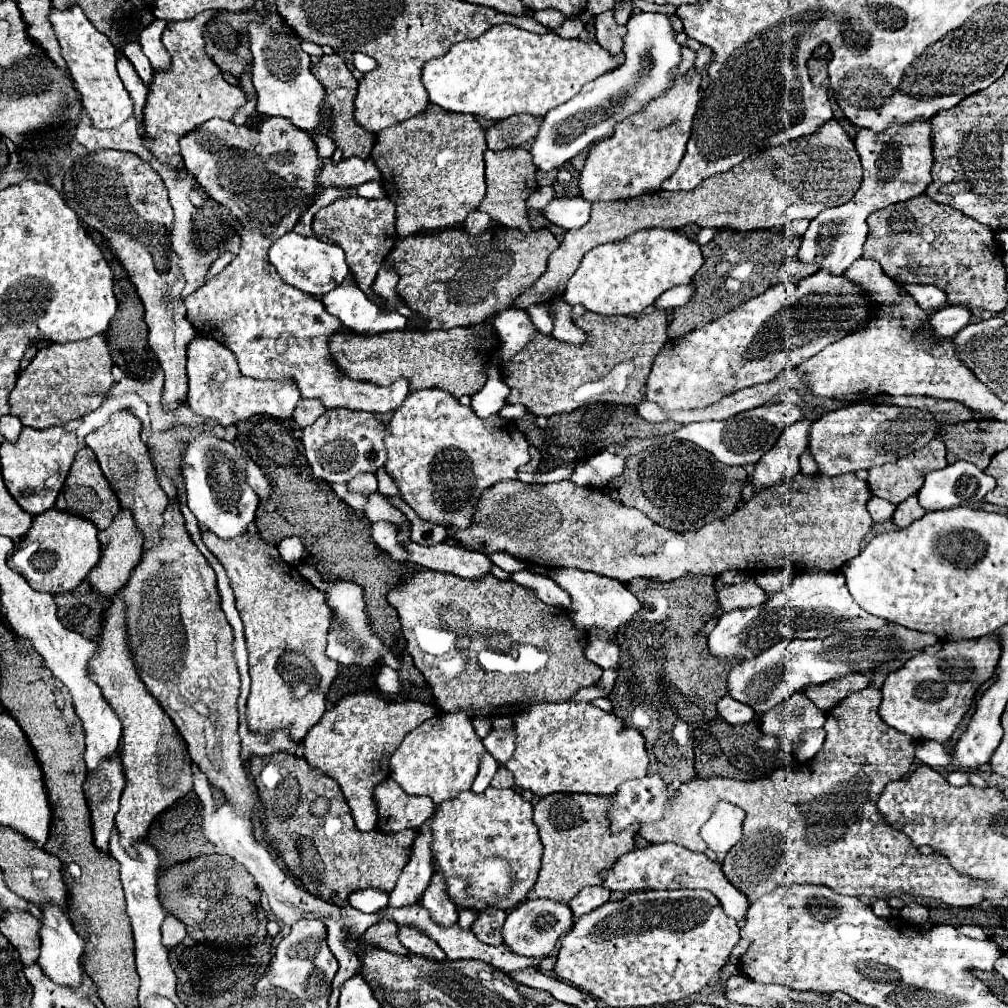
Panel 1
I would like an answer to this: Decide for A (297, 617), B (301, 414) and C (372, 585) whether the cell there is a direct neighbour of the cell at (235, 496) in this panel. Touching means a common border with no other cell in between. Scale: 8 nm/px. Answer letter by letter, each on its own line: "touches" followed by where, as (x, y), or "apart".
A: touches (223, 539)
B: apart
C: touches (256, 511)

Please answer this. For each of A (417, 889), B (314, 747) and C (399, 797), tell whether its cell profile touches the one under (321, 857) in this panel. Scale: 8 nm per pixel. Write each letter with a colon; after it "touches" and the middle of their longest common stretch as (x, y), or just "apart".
A: touches (406, 862)
B: touches (341, 792)
C: touches (397, 831)

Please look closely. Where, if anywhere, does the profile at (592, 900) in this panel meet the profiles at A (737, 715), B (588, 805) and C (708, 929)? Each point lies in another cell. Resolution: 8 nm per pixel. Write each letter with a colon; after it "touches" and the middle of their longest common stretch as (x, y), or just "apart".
A: apart
B: touches (581, 890)
C: touches (592, 910)

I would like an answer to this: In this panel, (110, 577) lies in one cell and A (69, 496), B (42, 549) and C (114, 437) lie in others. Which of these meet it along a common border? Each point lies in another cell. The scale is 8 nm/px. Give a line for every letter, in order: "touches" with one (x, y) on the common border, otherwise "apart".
A: touches (111, 521)
B: touches (101, 553)
C: touches (138, 525)

